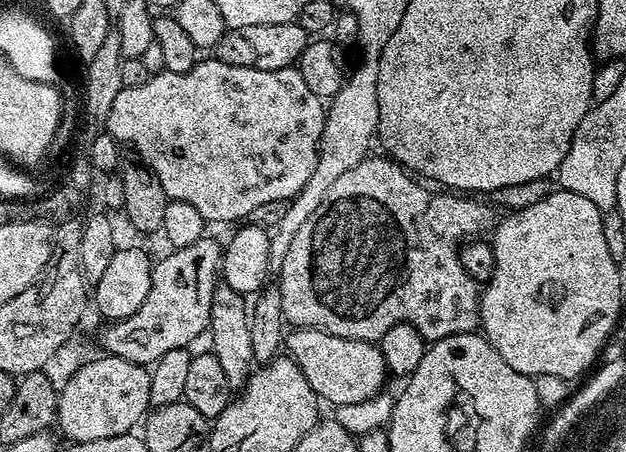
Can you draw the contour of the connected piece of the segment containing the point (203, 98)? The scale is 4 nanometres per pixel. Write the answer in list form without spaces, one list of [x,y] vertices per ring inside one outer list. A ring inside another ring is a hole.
[[[200,59],[195,62],[195,66],[184,73],[168,73],[166,71],[148,76],[141,87],[125,87],[117,95],[113,107],[109,107],[109,115],[105,122],[105,132],[113,140],[118,141],[120,146],[127,147],[131,144],[134,152],[140,161],[144,161],[161,179],[161,187],[165,187],[168,198],[173,201],[184,201],[189,203],[189,207],[197,207],[201,211],[204,222],[211,221],[235,221],[242,222],[247,219],[251,211],[263,203],[276,201],[286,202],[292,197],[296,197],[305,183],[309,183],[309,175],[319,162],[319,144],[323,138],[323,122],[325,116],[324,98],[313,95],[309,91],[305,79],[301,79],[298,68],[292,67],[281,71],[257,71],[253,67],[233,67],[233,63],[221,63],[217,59]],[[191,177],[207,177],[207,185],[191,185]]]

